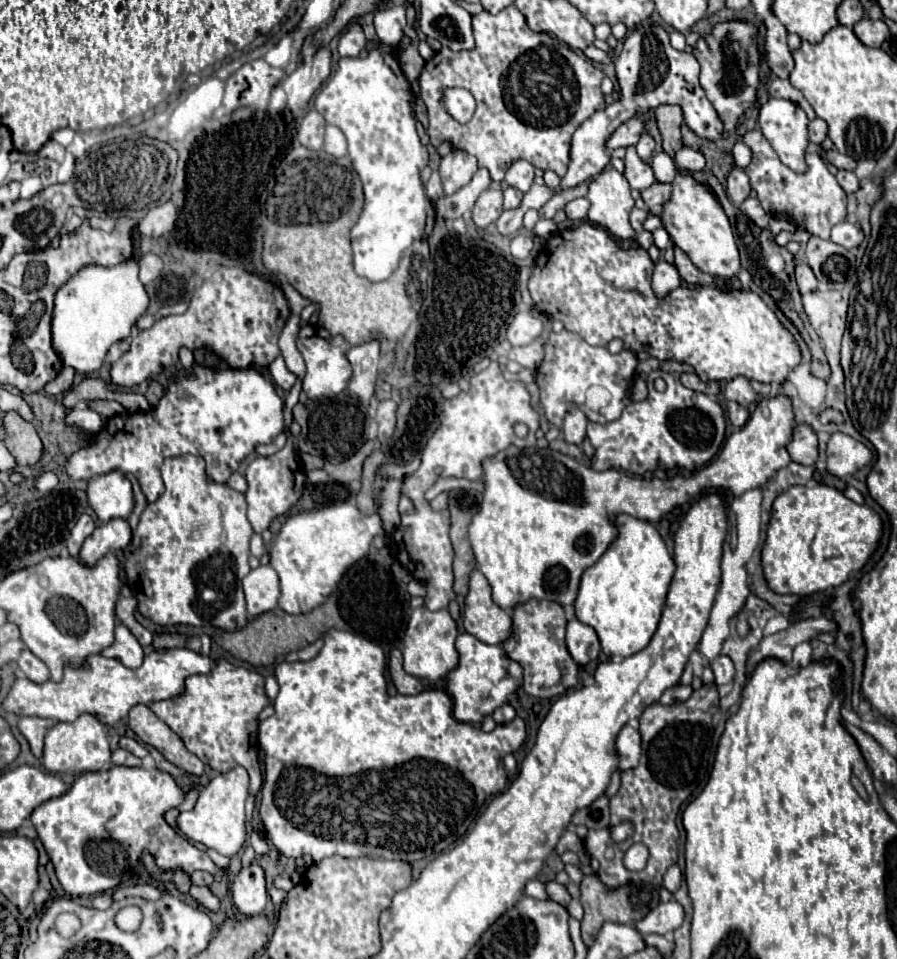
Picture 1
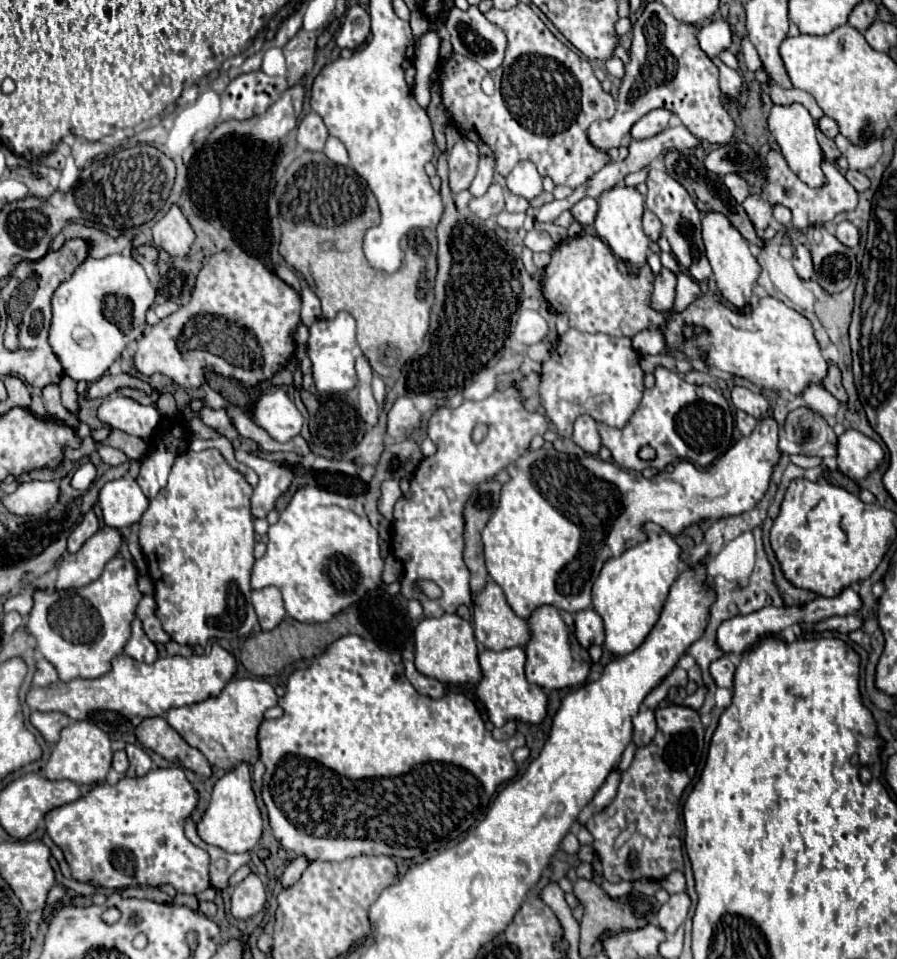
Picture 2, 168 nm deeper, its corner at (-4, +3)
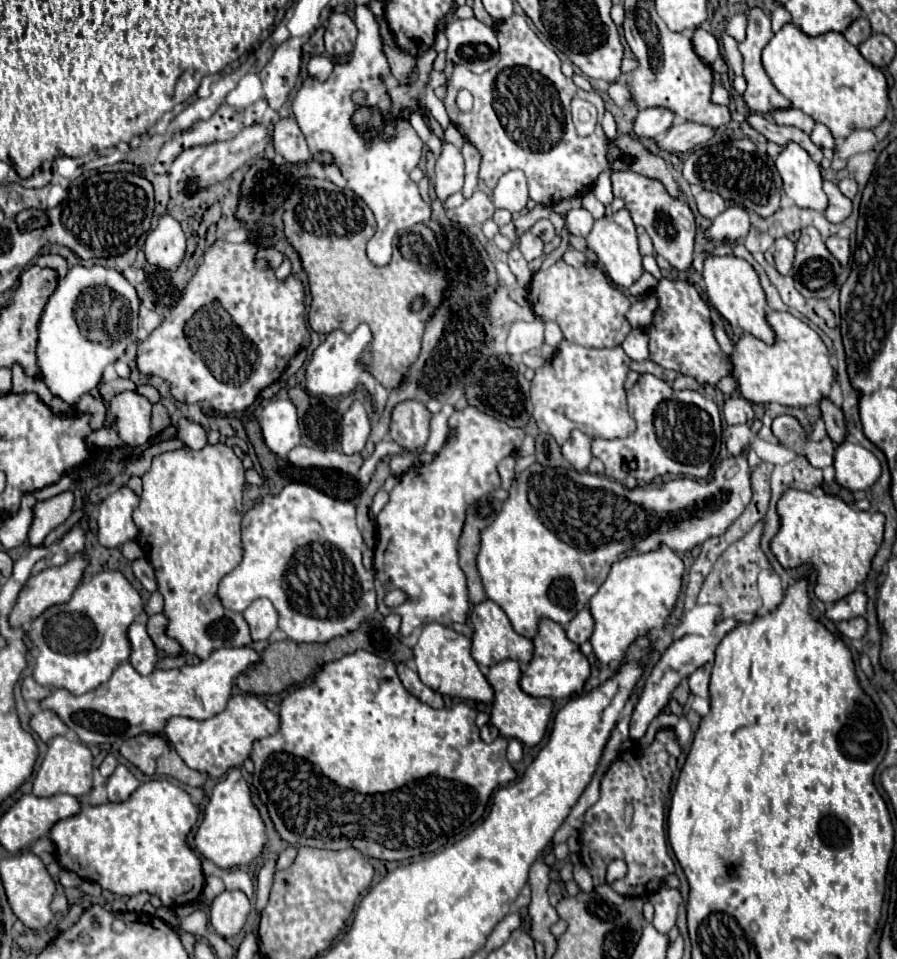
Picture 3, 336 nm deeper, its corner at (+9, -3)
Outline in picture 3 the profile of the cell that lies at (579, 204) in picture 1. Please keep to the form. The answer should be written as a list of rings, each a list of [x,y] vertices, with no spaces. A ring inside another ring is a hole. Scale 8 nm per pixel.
[[[576,207],[568,213],[566,217],[566,225],[570,229],[572,235],[580,235],[580,237],[586,237],[588,231],[592,229],[592,223],[594,223],[594,217],[584,209],[584,207]]]

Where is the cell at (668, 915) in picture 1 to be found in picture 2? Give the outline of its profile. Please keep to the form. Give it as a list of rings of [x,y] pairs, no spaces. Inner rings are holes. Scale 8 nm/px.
[[[687,893],[671,895],[669,901],[665,905],[661,905],[661,909],[657,913],[659,927],[665,933],[673,935],[677,931],[677,927],[681,927],[681,923],[685,921],[685,917],[689,913],[689,907],[691,907],[691,899],[687,897]]]

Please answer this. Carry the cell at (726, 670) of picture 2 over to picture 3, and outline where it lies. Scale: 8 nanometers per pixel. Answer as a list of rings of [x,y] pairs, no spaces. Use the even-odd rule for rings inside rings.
[[[704,665],[700,669],[696,669],[690,677],[688,677],[688,685],[690,685],[690,691],[698,697],[704,697],[708,699],[708,683],[710,683],[710,665]]]

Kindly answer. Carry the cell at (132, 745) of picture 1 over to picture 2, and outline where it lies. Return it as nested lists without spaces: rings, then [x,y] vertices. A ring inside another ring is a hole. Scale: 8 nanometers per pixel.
[[[129,743],[127,747],[125,747],[125,751],[127,751],[127,755],[129,755],[129,771],[125,773],[127,777],[141,777],[141,775],[145,775],[151,767],[153,767],[153,761],[151,761],[151,757],[139,747],[139,745],[133,745],[133,743]]]

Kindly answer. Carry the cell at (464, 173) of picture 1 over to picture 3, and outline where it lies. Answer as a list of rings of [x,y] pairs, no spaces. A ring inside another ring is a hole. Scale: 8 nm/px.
[[[446,143],[442,155],[436,161],[436,195],[446,201],[452,193],[462,191],[464,185],[464,159],[458,147]]]

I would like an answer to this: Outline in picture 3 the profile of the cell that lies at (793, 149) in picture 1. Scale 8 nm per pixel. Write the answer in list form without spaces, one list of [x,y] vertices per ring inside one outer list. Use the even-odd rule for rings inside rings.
[[[788,143],[776,159],[776,167],[784,179],[784,193],[804,209],[824,211],[828,197],[822,191],[820,165],[796,143]]]

